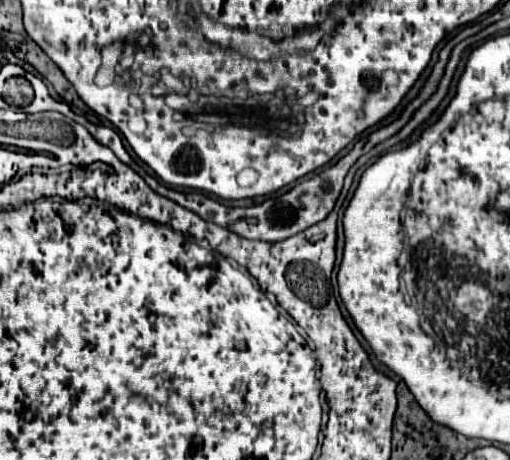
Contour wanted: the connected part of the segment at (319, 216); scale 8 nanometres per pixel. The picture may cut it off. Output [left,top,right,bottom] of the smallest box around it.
[86,19,486,242]

